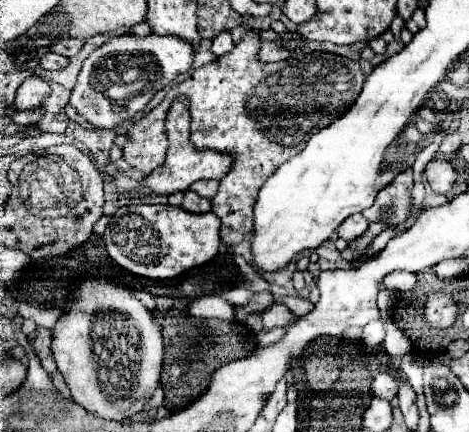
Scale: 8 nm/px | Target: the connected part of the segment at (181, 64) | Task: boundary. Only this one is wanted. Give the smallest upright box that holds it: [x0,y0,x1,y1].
[69,35,195,129]

